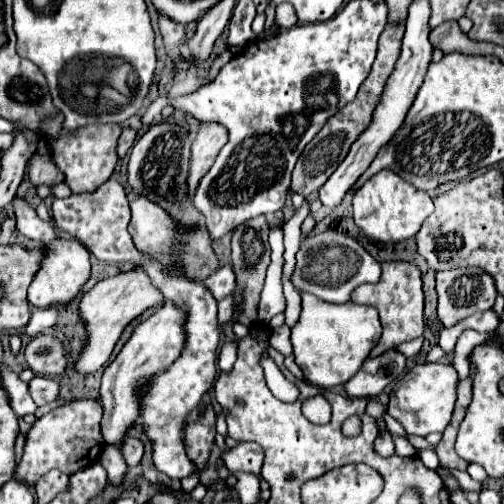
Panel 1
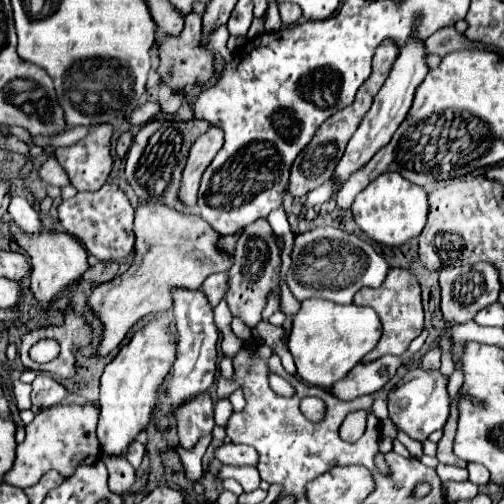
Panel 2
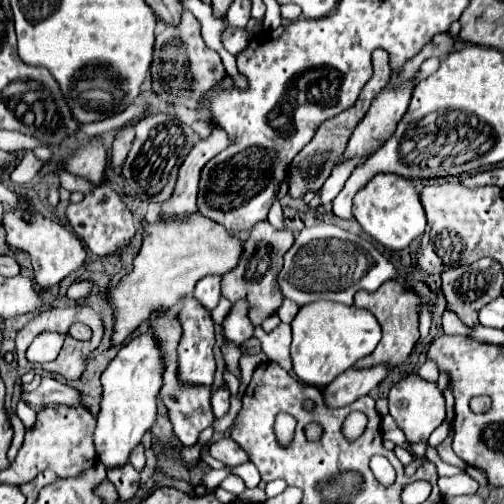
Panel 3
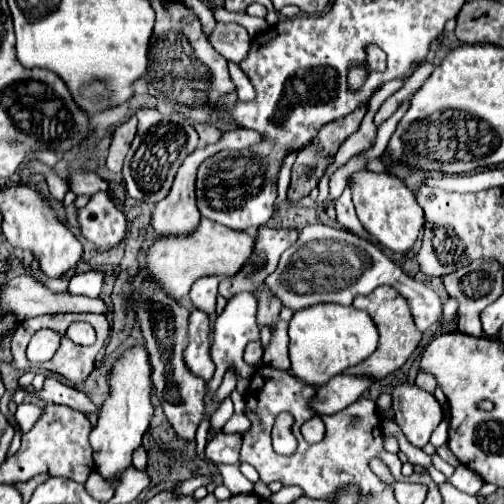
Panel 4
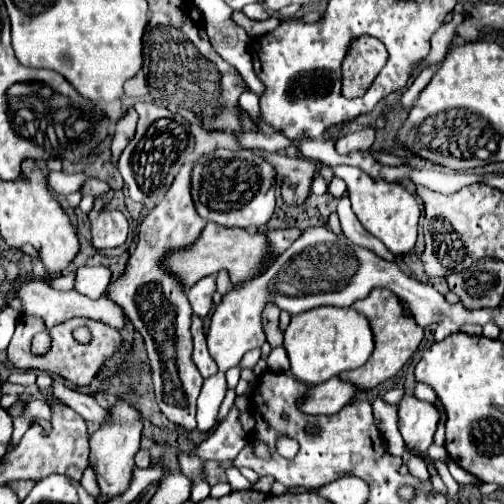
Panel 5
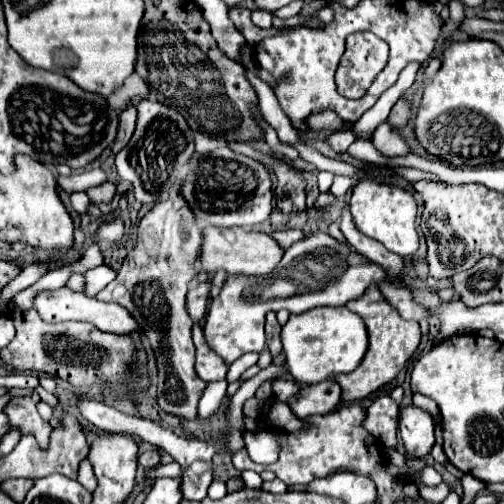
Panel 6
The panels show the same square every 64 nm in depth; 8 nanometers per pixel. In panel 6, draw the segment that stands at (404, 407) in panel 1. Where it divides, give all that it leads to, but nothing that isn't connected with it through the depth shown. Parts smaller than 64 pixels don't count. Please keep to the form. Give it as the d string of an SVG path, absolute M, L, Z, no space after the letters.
M408 406L400 416L400 434L406 454L412 458L424 458L434 446L434 422L432 416L420 408Z

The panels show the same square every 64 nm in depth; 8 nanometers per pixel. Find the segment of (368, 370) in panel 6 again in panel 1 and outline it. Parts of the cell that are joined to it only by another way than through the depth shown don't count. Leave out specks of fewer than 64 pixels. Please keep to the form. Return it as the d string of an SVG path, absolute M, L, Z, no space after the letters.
M382 262L382 278L378 284L364 284L352 292L352 302L374 306L380 312L382 322L382 338L370 352L370 358L376 358L388 350L394 350L402 342L410 342L424 332L424 294L422 294L422 278L418 266L410 262Z

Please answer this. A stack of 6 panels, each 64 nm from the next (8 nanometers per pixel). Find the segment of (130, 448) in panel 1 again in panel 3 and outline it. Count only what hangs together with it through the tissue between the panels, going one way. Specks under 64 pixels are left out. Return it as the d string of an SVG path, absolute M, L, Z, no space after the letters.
M138 444L138 446L132 450L132 454L130 454L130 464L132 464L138 472L144 468L146 458L144 458L144 446L142 446L142 444Z

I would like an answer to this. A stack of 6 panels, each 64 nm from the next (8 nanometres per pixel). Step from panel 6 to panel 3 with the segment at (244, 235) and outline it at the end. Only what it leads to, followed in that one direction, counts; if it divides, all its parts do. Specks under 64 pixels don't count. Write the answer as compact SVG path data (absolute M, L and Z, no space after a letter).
M200 214L198 216L186 216L186 218L180 218L180 220L164 220L164 222L156 220L156 222L148 224L140 254L134 260L132 274L124 276L122 282L112 290L114 308L118 308L118 318L116 318L116 324L114 324L112 344L114 346L122 344L150 316L152 310L174 308L182 298L192 294L192 288L196 286L196 282L200 278L210 276L210 274L224 276L228 272L232 272L232 268L236 268L236 264L240 262L242 250L244 250L244 242L240 238L232 236L224 226L216 224L214 220L204 218Z

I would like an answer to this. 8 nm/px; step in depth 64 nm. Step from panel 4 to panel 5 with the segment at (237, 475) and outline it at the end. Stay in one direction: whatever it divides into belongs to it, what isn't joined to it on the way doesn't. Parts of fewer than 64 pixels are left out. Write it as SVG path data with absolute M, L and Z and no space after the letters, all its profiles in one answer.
M235 466L227 470L226 476L232 491L249 490L252 487L250 482L242 476L239 469Z

